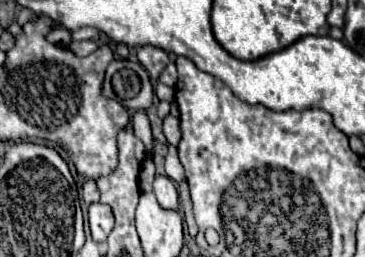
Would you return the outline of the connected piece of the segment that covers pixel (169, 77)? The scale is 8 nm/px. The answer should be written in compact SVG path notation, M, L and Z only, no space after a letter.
M169 63L169 65L163 69L159 81L165 83L165 85L169 85L169 87L175 87L175 83L177 83L177 69L175 69L175 63Z

